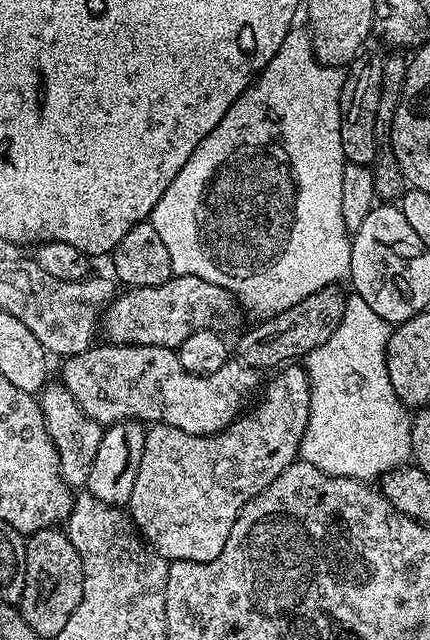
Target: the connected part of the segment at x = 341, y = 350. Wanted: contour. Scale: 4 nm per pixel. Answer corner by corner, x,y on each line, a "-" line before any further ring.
355,306
347,308
341,324
330,339
302,359
302,366
308,372
308,384
312,388
308,424
302,433
299,458
322,469
322,473
327,475
376,481
388,471
405,466
412,459
412,419
409,410
394,393
394,385
386,369
386,349
393,328
382,317
378,317
374,309

